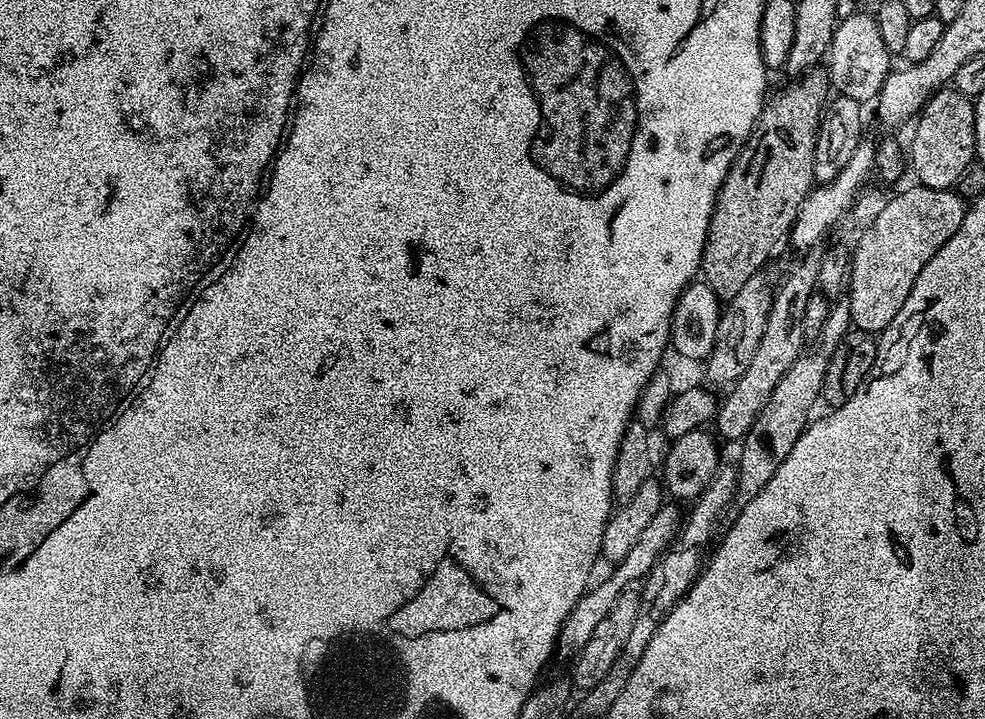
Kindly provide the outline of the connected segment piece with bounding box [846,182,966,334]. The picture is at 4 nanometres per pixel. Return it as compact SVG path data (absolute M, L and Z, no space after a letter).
M919 182L913 188L892 196L880 208L880 213L868 224L851 249L846 297L850 304L852 323L861 332L879 334L894 314L902 310L902 302L910 298L910 290L922 274L922 266L938 254L938 250L962 226L966 211L965 197L955 190L928 188Z

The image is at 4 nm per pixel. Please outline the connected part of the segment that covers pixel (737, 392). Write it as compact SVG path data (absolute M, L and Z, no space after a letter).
M808 254L801 264L792 268L792 273L781 284L780 290L776 290L772 297L772 308L769 311L769 320L762 333L762 340L758 344L758 350L750 361L750 366L736 382L727 389L728 397L719 401L714 428L721 436L728 440L743 441L744 437L754 426L755 419L762 413L762 408L774 393L782 376L790 370L806 348L803 334L803 319L806 313L806 304L810 298L818 292L817 284L819 272L819 255Z

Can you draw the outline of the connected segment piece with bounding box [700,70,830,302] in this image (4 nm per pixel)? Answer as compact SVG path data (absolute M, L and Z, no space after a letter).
M809 70L803 74L797 75L793 84L788 84L776 97L769 99L760 116L756 120L756 126L752 129L751 136L748 137L748 143L736 156L736 161L730 166L730 170L726 174L726 178L720 187L720 193L716 195L716 205L712 211L710 218L710 226L708 227L708 237L704 243L704 256L700 259L700 272L702 273L702 280L713 288L714 294L721 302L730 301L742 286L745 285L751 276L759 273L764 268L763 264L767 260L768 255L776 248L776 243L780 239L787 237L792 230L792 224L796 221L798 210L802 206L802 202L808 197L808 193L814 187L814 146L818 138L818 130L820 129L820 117L823 116L825 107L830 99L830 81L827 71L824 70Z

